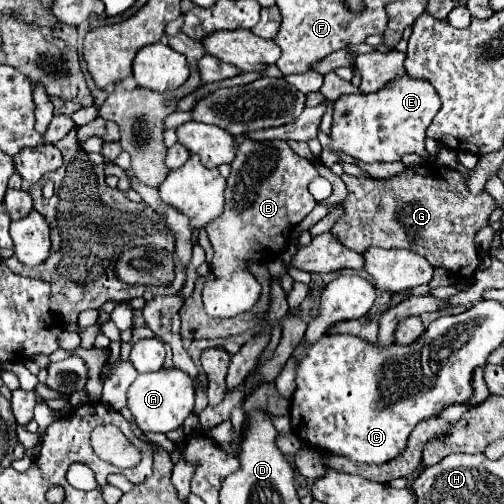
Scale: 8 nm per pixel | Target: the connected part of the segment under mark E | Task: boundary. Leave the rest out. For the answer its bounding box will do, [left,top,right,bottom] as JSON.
[322,74,440,168]

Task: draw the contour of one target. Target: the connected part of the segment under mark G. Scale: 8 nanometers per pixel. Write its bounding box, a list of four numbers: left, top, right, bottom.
[332,162,498,278]

